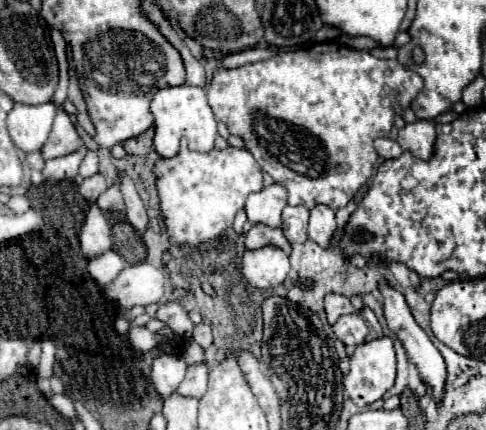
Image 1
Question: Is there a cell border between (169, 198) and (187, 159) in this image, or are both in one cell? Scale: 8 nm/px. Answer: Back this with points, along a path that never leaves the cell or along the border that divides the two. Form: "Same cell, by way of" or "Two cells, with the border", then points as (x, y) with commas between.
Same cell, by way of (173, 189)

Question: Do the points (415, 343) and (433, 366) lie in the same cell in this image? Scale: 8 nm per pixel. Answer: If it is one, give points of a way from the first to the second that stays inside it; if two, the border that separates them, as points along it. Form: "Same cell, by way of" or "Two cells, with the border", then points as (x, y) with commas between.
Same cell, by way of (422, 353)

